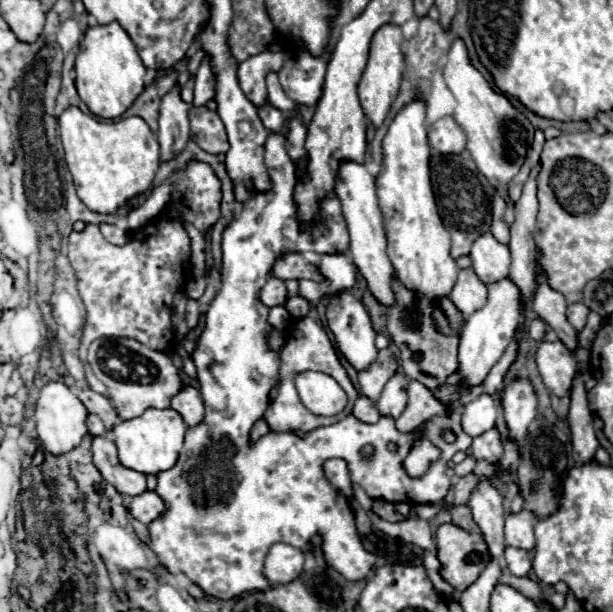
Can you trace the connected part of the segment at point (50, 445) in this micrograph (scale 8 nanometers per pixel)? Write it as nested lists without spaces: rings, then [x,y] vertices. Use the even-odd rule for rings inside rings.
[[[49,382],[43,386],[37,406],[35,406],[35,422],[37,422],[39,440],[49,454],[61,456],[61,454],[77,448],[81,444],[83,436],[87,434],[85,420],[87,420],[87,408],[65,384]]]

